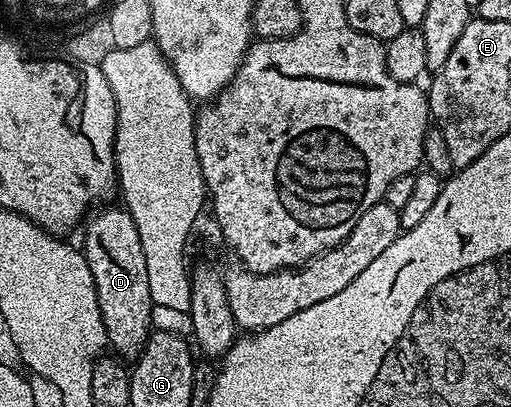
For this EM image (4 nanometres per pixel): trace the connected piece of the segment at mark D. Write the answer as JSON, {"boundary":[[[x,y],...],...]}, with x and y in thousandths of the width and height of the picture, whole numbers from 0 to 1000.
{"boundary":[[[239,506],[207,511],[180,518],[168,533],[170,563],[162,570],[159,617],[186,686],[190,742],[198,752],[211,848],[219,857],[225,853],[221,865],[227,877],[264,880],[278,865],[282,840],[299,813],[299,749],[292,732],[292,673],[284,666],[284,614],[276,614],[268,555],[260,555],[260,536],[249,514]]]}

